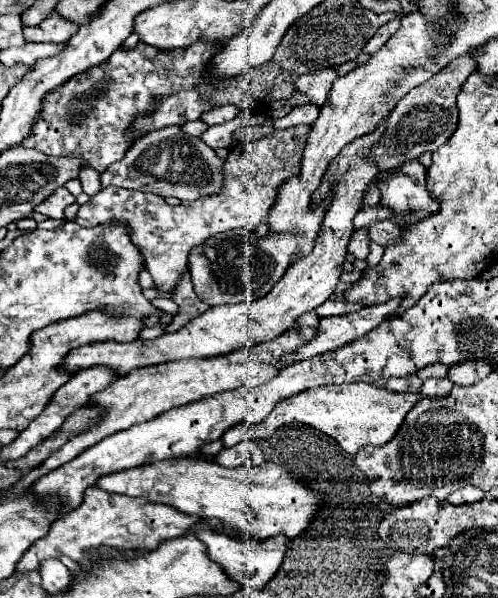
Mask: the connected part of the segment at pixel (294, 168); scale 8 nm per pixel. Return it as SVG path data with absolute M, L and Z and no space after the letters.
M295 125L283 131L275 129L263 139L235 143L227 155L225 165L221 167L221 193L205 195L195 201L183 201L181 205L171 207L163 201L163 197L155 197L155 193L129 191L111 185L101 189L89 199L89 203L79 207L75 223L81 227L95 227L105 223L121 223L123 227L129 227L133 245L139 247L145 259L145 269L155 281L155 289L159 293L173 293L183 273L187 271L187 257L193 247L221 231L239 227L255 229L259 223L267 223L267 213L275 201L277 187L285 179L299 173L301 153L309 131L309 125Z

